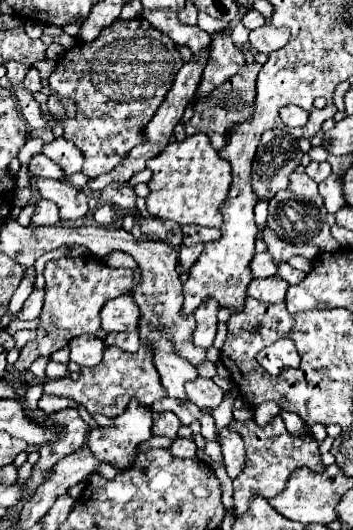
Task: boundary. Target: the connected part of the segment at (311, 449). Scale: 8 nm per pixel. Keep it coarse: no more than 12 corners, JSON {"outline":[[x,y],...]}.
{"outline":[[281,416],[267,426],[233,420],[245,468],[233,480],[235,514],[251,494],[283,492],[289,474],[325,470],[311,434],[289,434]]}

